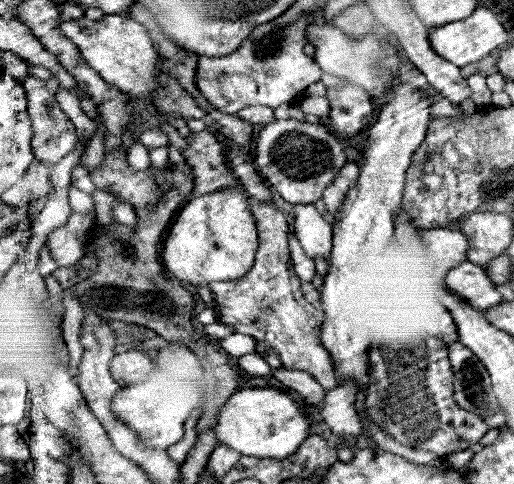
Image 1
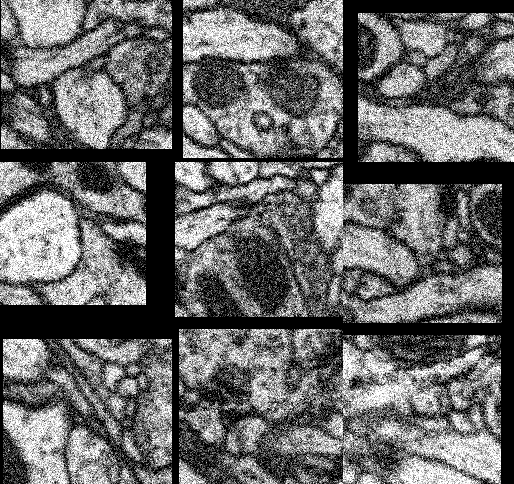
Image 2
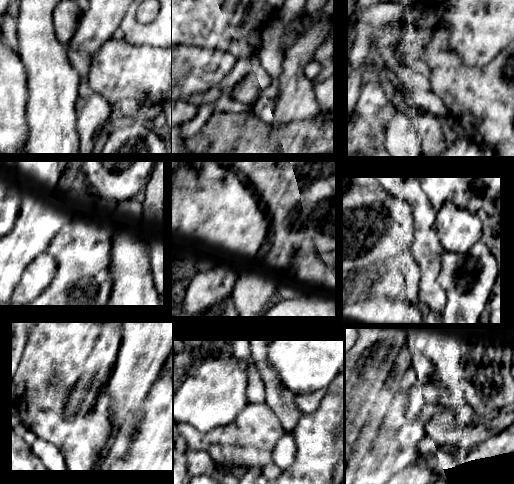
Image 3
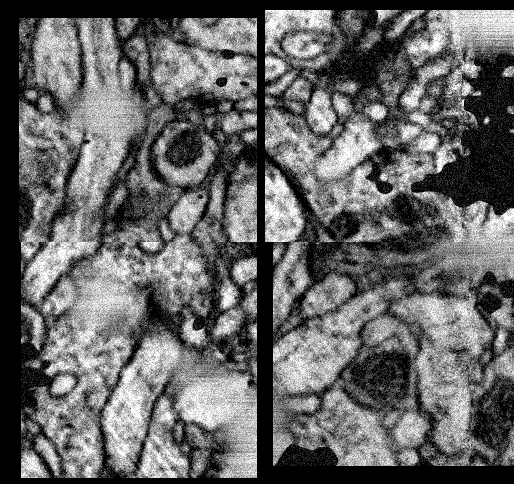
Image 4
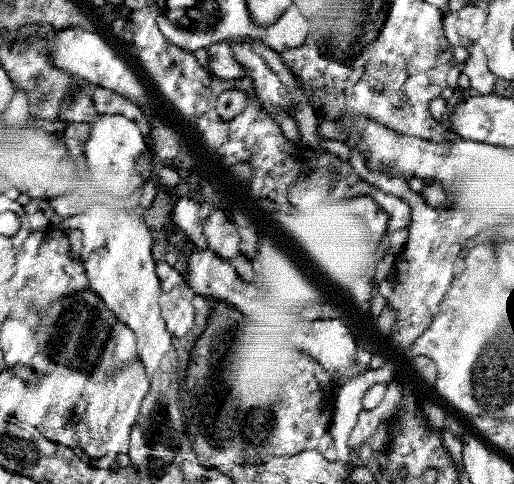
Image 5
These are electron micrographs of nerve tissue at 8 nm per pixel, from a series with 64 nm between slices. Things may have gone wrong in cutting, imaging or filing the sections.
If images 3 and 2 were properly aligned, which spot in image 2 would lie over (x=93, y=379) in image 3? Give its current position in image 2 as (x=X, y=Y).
(x=282, y=86)

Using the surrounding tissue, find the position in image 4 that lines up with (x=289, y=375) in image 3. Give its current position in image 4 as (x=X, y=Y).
(x=295, y=374)

